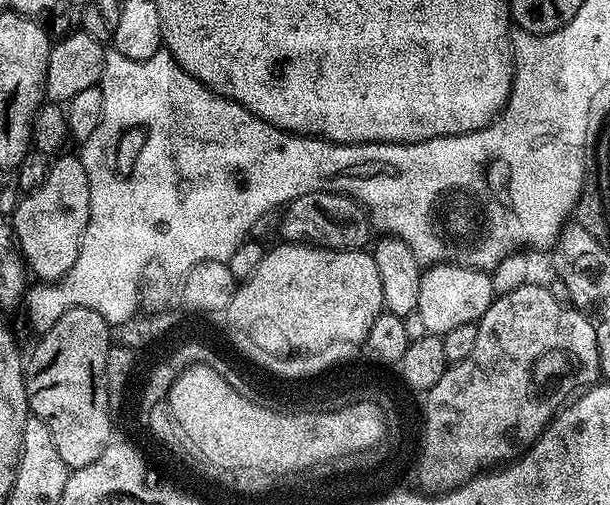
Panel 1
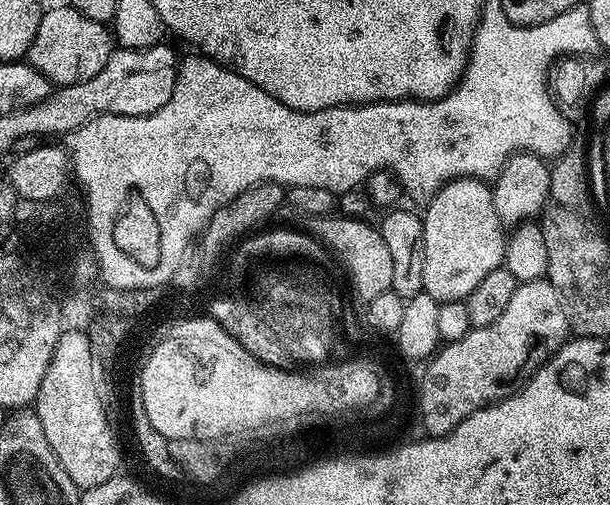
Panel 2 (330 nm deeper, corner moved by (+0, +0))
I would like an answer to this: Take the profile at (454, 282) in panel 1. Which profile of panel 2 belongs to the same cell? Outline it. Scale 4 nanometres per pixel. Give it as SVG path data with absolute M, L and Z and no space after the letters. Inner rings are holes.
M452 178L427 201L425 208L424 292L441 302L463 302L490 270L505 263L506 228L494 210L491 187L484 180Z

